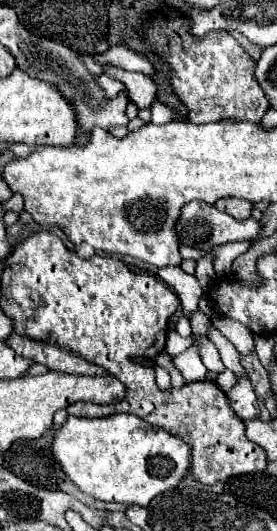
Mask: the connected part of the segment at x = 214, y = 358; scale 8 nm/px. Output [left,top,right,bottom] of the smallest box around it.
[198,340,224,372]

